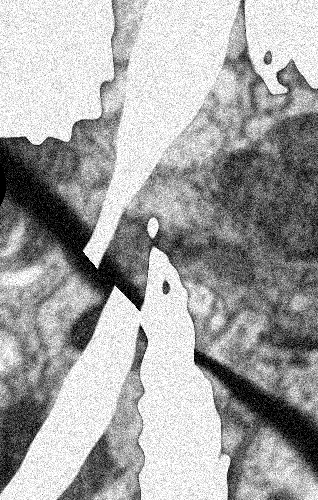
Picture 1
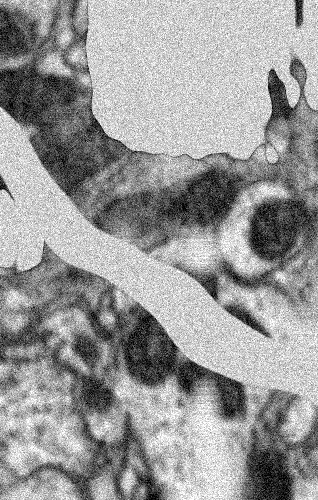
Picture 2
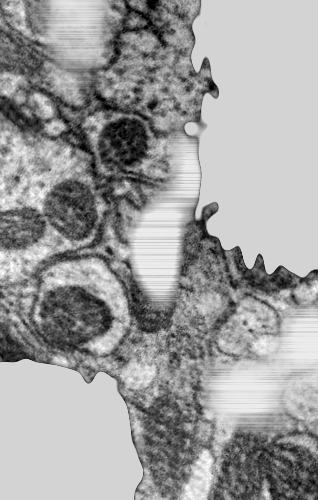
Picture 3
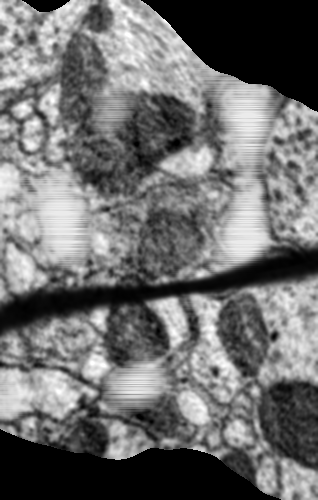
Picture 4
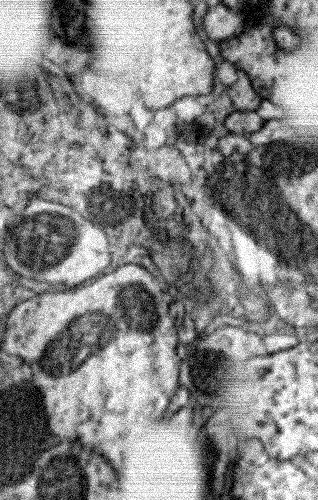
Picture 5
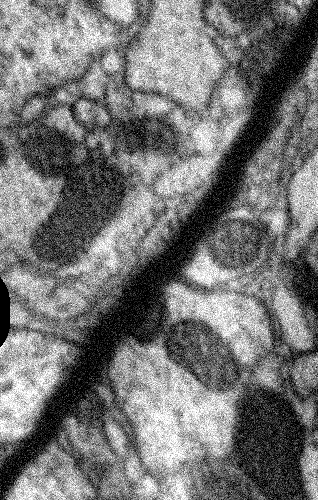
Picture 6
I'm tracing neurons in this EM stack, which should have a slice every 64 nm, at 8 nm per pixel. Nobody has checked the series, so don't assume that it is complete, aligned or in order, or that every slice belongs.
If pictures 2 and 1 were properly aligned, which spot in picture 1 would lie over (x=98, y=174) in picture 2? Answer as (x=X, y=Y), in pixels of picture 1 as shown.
(x=254, y=224)

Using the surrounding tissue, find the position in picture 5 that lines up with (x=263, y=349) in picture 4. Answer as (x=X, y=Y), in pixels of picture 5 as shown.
(x=60, y=373)

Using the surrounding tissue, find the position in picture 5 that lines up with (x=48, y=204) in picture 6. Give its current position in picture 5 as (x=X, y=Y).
(x=298, y=202)

